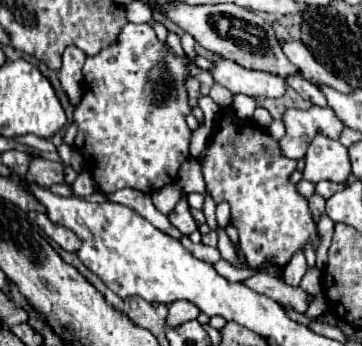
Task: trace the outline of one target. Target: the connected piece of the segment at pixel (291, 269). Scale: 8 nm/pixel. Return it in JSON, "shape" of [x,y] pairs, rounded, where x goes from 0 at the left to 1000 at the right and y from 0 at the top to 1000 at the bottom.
{"shape":[[[823,725],[823,731],[801,749],[801,766],[785,777],[785,812],[801,818],[801,824],[812,829],[823,827],[829,821],[829,806],[834,806],[834,795],[840,795],[834,766],[851,772],[851,766],[845,766],[845,749],[840,749],[840,731]]]}

